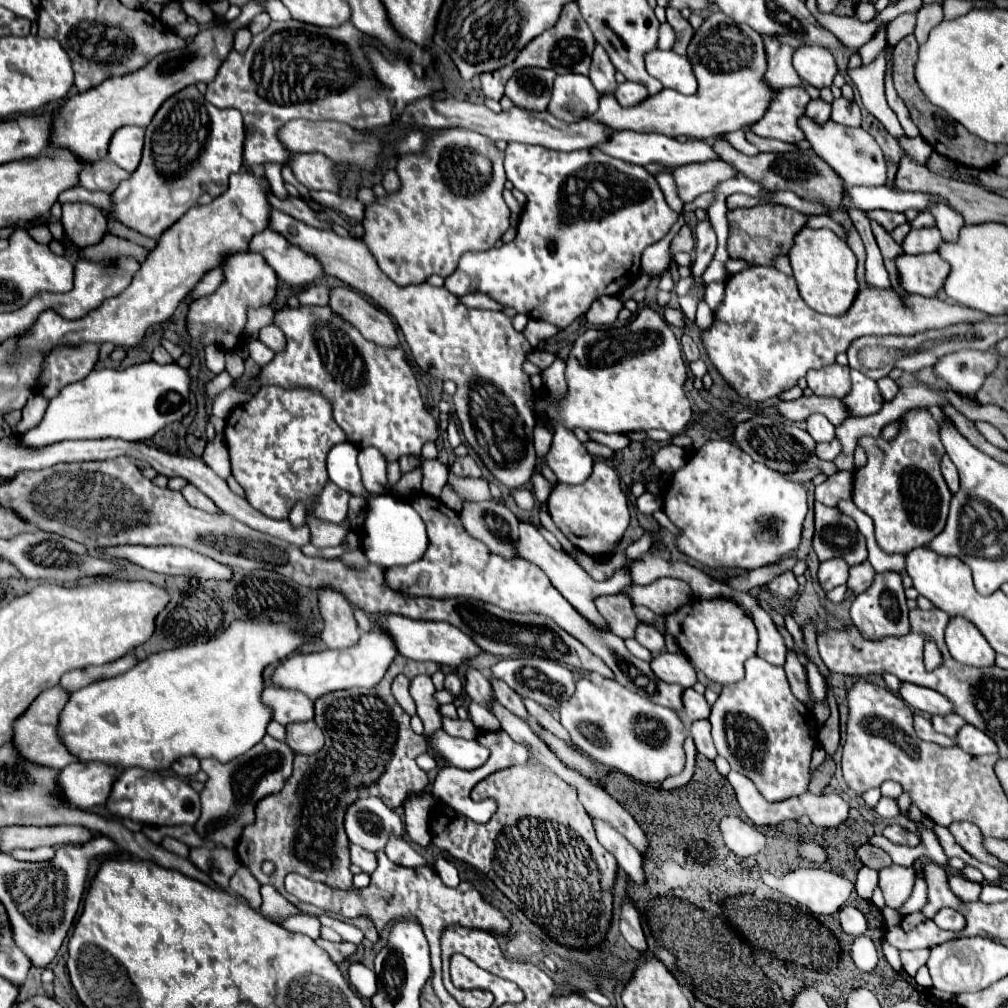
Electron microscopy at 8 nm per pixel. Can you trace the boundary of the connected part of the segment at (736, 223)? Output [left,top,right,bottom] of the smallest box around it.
[727,205,807,265]

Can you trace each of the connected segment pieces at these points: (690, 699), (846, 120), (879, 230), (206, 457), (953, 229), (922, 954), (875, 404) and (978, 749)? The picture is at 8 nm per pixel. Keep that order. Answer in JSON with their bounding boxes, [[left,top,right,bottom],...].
[[683,689,711,723],[831,97,861,127],[871,221,905,293],[203,435,231,479],[927,201,965,241],[901,949,929,975],[841,369,883,417],[957,723,997,755]]

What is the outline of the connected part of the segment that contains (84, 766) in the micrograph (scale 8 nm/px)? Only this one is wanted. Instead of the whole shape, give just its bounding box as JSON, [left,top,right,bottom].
[55,763,117,811]

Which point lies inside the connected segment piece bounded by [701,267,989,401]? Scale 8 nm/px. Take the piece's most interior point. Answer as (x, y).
(763, 339)

